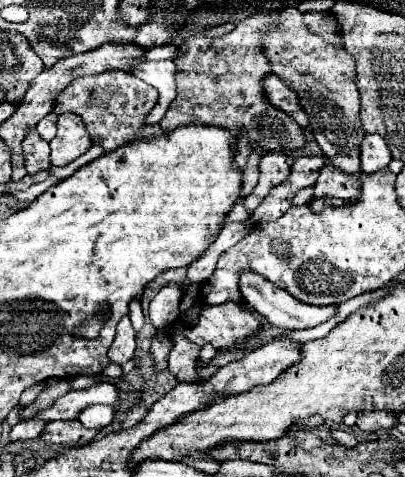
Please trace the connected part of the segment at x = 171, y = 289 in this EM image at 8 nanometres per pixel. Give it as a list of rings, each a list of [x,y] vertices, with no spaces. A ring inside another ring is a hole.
[[[170,284],[170,286],[162,288],[152,298],[150,308],[148,308],[148,316],[150,316],[150,322],[158,330],[168,328],[178,318],[178,306],[182,300],[182,286],[184,284]]]

